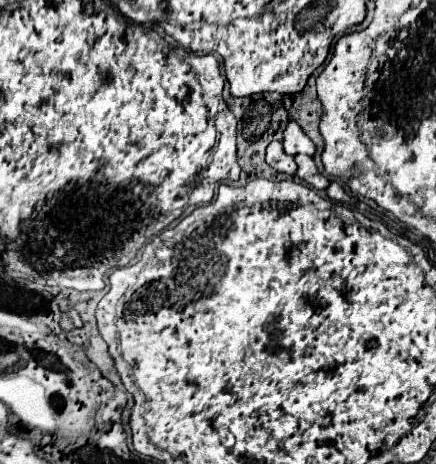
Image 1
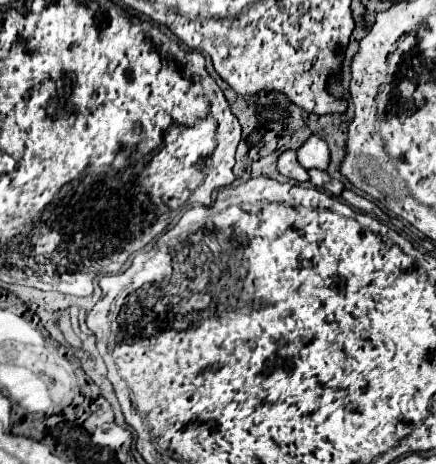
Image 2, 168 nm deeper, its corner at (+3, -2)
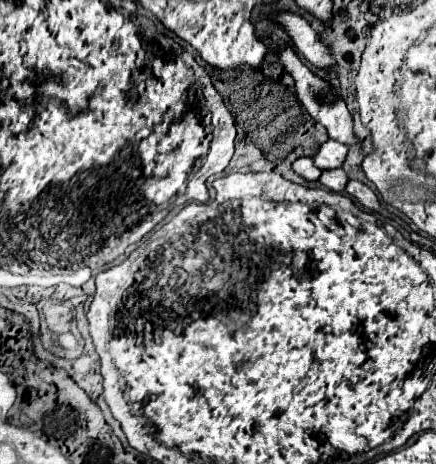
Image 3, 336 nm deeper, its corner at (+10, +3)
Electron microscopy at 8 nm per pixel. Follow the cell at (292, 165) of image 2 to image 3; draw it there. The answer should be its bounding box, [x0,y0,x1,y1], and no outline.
[292,158,322,182]

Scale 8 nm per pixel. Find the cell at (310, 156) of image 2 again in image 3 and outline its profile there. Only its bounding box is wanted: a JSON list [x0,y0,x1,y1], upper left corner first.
[312,138,348,170]

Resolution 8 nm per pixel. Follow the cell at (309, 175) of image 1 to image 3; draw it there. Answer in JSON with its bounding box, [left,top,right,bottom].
[320,168,348,192]

